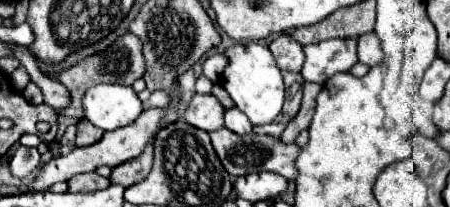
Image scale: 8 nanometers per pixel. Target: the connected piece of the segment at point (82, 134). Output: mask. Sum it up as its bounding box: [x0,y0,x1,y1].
[77,119,103,145]

